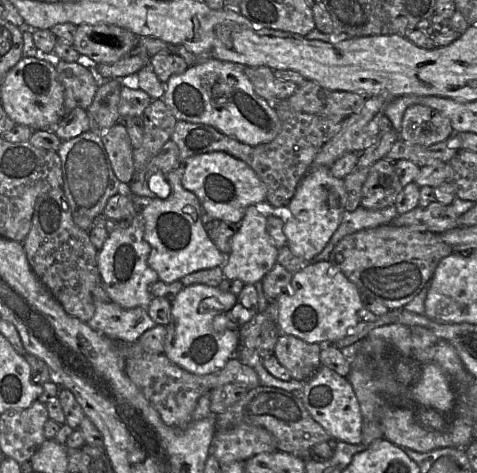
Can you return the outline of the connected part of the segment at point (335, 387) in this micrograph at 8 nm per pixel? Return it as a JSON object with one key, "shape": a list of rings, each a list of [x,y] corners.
{"shape":[[[321,365],[316,373],[303,385],[302,401],[312,418],[335,440],[349,444],[362,442],[361,408],[352,384],[333,369]]]}

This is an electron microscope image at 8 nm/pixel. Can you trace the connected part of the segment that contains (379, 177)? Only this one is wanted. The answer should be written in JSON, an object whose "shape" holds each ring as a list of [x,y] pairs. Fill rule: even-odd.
{"shape":[[[382,158],[371,166],[362,187],[362,207],[376,211],[395,204],[403,186],[396,174],[394,162]]]}

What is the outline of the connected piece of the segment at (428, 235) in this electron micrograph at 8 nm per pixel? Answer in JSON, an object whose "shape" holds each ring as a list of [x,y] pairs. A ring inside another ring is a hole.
{"shape":[[[385,224],[345,236],[333,248],[329,261],[357,286],[361,294],[384,304],[389,310],[404,310],[402,308],[430,282],[439,262],[452,253],[440,234]]]}

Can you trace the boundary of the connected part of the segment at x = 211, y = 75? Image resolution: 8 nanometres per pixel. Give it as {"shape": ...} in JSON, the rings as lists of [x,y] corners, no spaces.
{"shape":[[[209,57],[182,74],[171,76],[165,83],[162,100],[177,120],[212,126],[250,146],[268,143],[280,133],[281,123],[273,104],[255,92],[243,67]]]}

